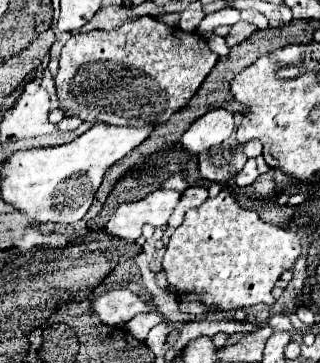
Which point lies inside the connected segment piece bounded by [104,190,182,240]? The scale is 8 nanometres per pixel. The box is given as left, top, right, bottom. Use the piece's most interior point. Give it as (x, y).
(155, 209)

